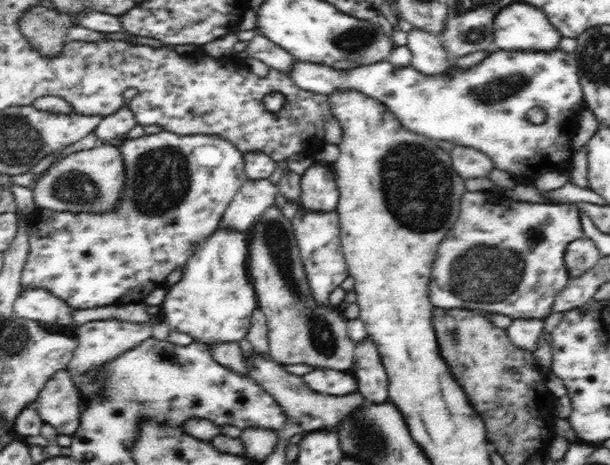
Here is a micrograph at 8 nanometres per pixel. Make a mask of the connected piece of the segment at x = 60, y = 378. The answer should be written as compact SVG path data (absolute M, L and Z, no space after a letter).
M58 370L44 384L33 405L42 421L54 426L58 434L71 437L79 430L82 398L70 371Z

